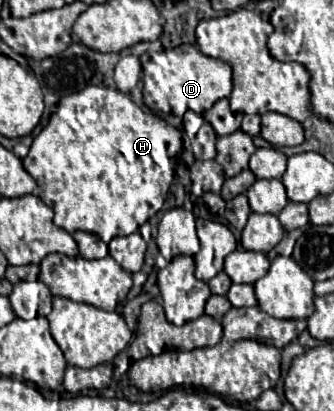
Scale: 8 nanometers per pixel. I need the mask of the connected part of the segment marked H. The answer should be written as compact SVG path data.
M85 87L79 93L71 93L65 95L63 101L73 101L73 125L67 123L59 113L53 113L49 123L43 127L43 131L33 139L33 145L29 149L29 155L23 159L23 167L27 169L27 173L37 181L37 189L39 189L39 197L43 199L43 203L47 203L53 213L55 213L55 225L65 229L67 233L75 233L75 231L87 231L97 235L99 239L103 239L105 243L109 243L113 237L117 235L131 235L135 233L149 217L153 217L165 203L165 199L175 178L175 167L178 164L180 153L182 151L182 135L175 127L167 125L159 116L150 111L144 111L141 107L135 105L131 101L129 95L111 89L111 87Z

